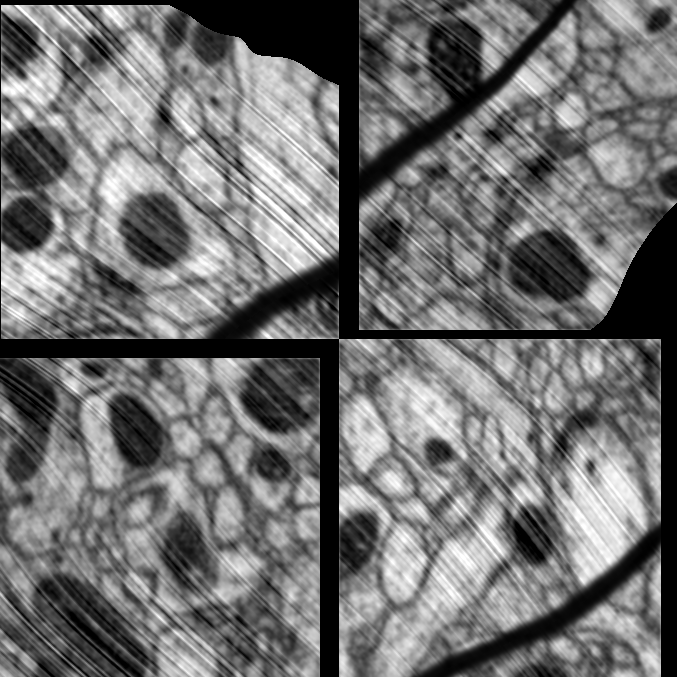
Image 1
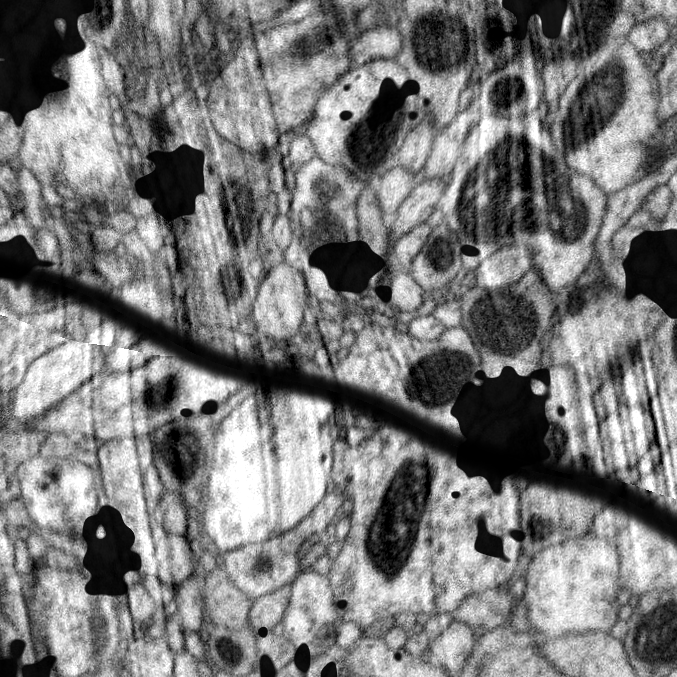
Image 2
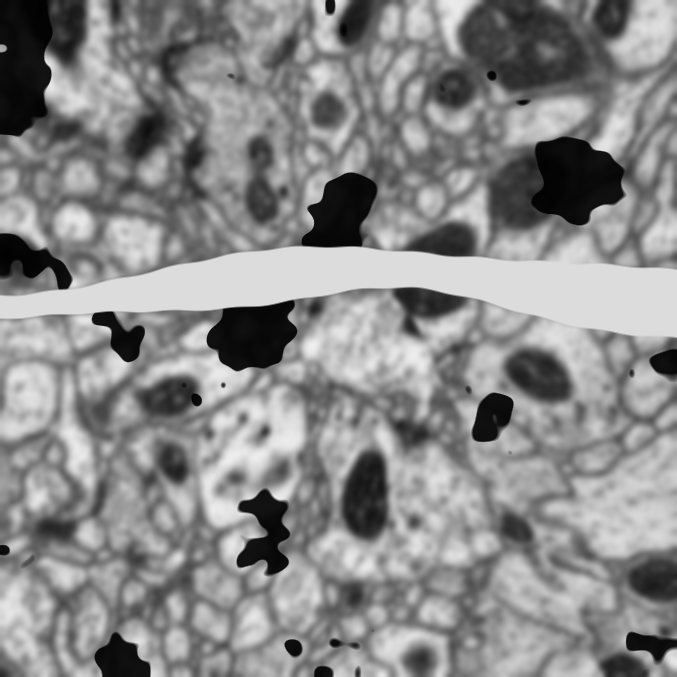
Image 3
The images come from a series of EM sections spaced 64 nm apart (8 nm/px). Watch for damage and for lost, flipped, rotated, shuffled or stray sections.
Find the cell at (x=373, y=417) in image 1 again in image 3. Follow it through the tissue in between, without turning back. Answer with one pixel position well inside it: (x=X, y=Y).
(x=75, y=223)

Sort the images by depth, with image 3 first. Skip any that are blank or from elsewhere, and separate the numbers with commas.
3, 2, 1

